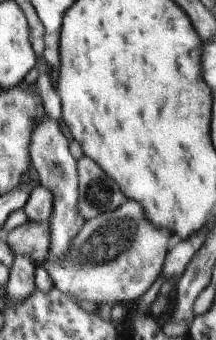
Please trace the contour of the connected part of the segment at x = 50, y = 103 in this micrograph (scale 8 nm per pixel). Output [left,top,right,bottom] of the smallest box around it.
[34,55,74,143]

